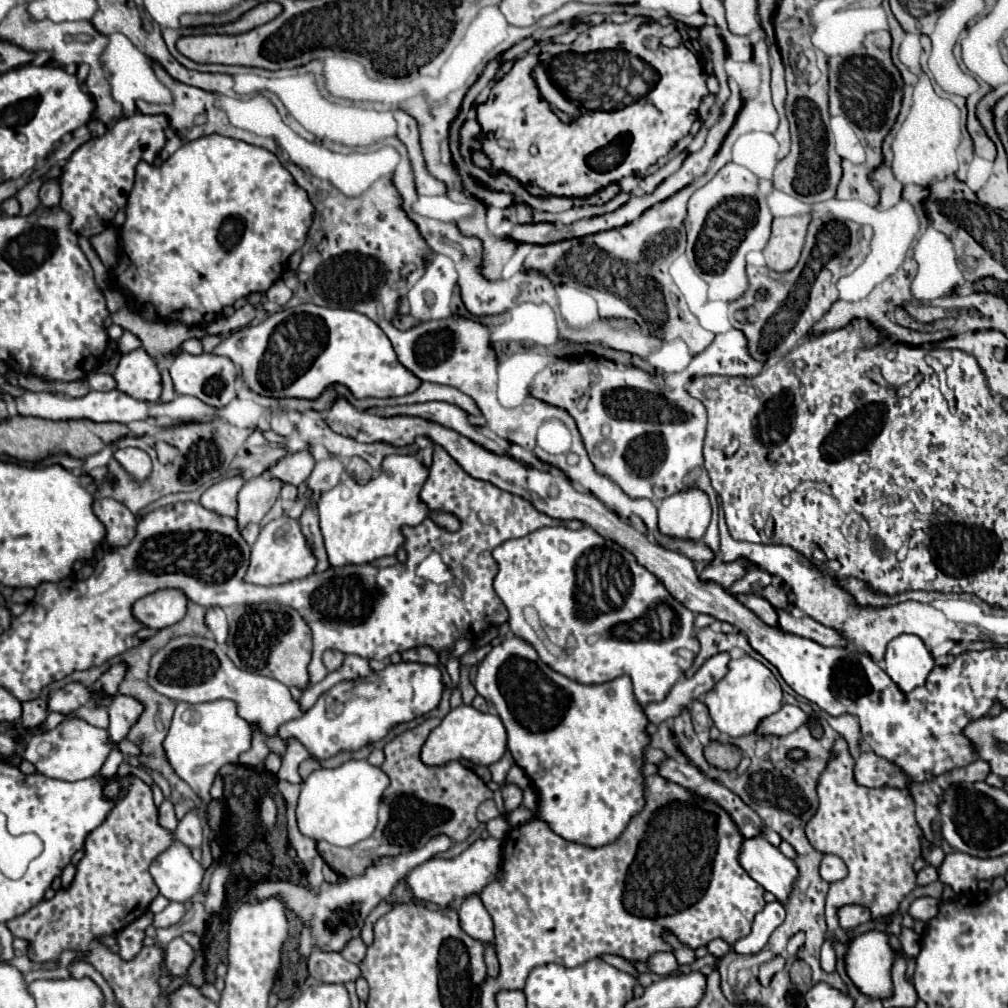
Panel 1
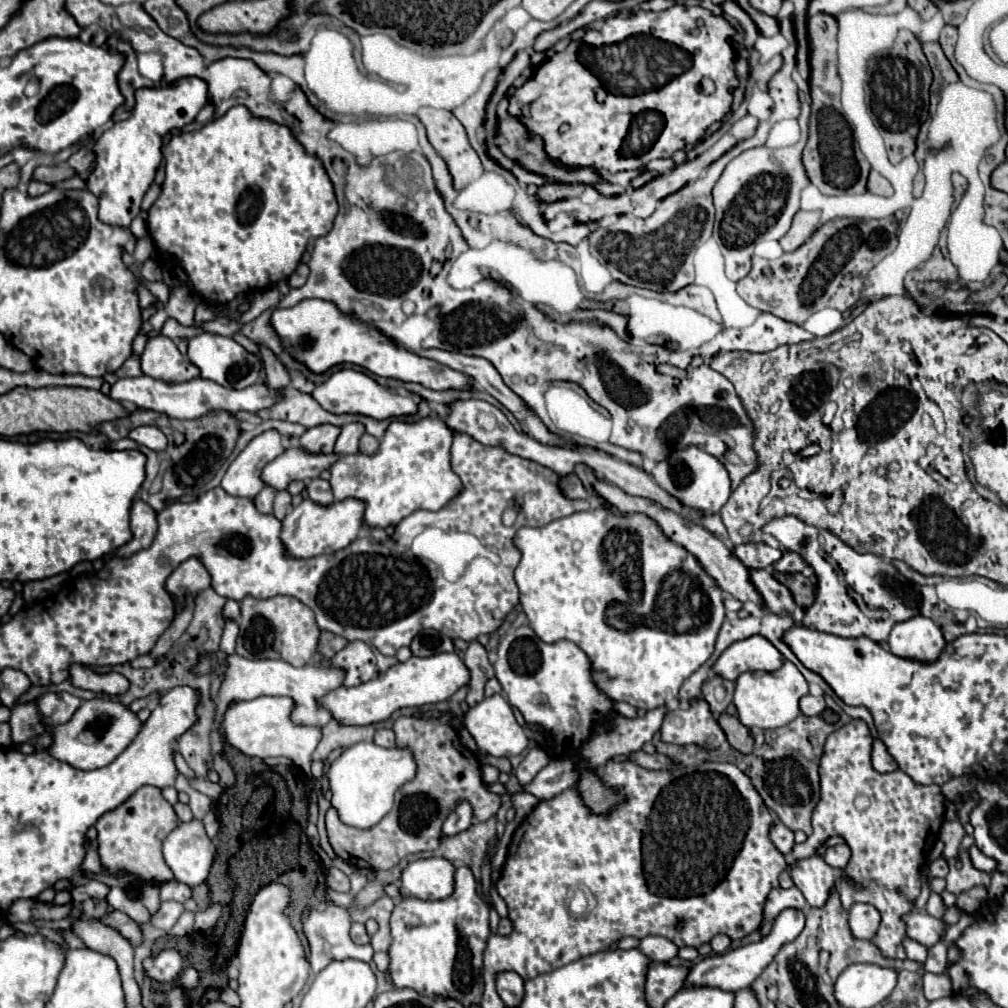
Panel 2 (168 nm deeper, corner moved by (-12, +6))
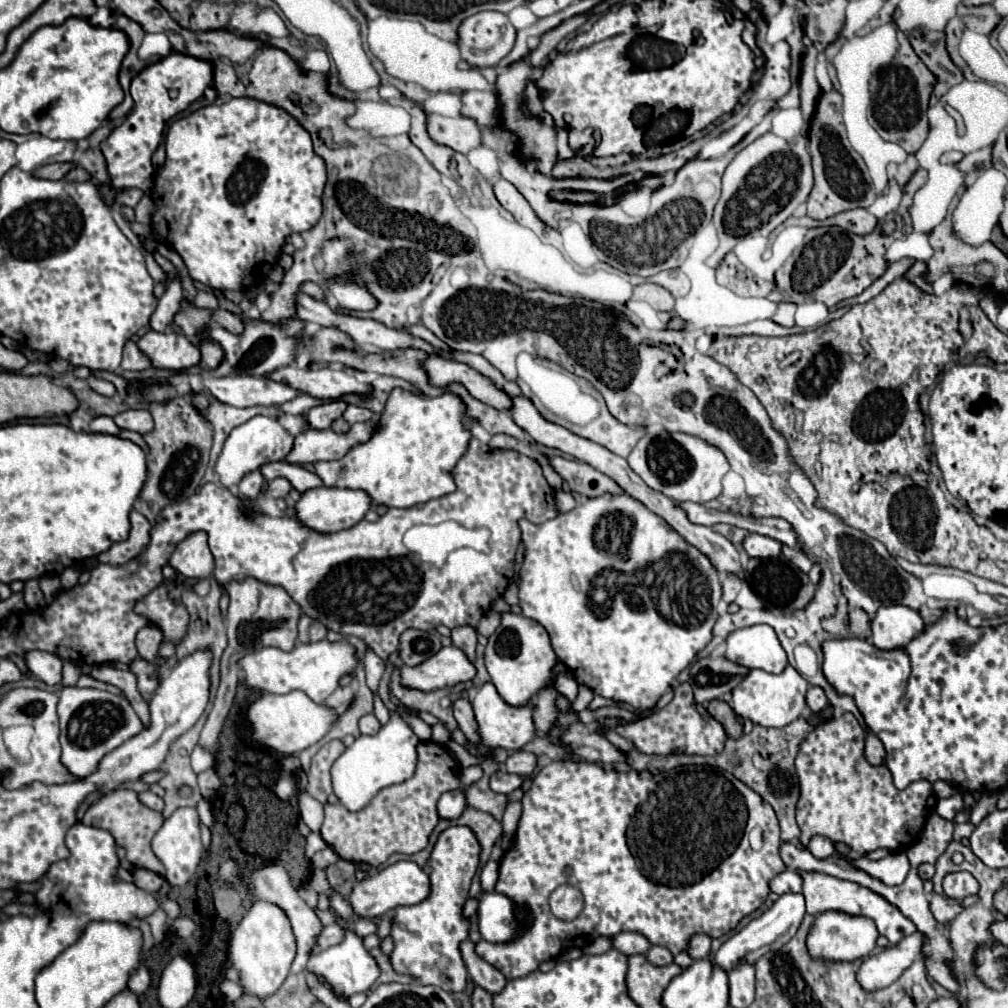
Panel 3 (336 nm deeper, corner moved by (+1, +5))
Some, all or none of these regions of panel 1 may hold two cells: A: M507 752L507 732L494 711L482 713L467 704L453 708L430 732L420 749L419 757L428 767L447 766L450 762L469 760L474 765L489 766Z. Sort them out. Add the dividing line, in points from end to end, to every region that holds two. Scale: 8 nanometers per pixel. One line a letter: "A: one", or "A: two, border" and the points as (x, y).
A: one

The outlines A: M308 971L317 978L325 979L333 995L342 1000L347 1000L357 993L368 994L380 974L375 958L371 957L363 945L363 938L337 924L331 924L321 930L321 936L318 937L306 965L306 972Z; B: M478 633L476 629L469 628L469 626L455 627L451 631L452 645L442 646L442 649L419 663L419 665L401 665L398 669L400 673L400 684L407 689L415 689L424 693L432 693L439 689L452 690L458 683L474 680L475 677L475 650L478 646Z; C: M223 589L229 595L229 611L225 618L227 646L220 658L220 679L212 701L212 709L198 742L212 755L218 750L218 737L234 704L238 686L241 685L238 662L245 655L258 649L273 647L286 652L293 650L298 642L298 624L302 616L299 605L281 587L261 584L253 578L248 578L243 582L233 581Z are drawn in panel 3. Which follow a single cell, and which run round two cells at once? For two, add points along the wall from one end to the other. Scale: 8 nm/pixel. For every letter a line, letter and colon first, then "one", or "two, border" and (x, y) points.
A: two, border (345, 929), (344, 938), (339, 943), (332, 944), (312, 954)
B: two, border (452, 644), (463, 653), (472, 663)
C: one

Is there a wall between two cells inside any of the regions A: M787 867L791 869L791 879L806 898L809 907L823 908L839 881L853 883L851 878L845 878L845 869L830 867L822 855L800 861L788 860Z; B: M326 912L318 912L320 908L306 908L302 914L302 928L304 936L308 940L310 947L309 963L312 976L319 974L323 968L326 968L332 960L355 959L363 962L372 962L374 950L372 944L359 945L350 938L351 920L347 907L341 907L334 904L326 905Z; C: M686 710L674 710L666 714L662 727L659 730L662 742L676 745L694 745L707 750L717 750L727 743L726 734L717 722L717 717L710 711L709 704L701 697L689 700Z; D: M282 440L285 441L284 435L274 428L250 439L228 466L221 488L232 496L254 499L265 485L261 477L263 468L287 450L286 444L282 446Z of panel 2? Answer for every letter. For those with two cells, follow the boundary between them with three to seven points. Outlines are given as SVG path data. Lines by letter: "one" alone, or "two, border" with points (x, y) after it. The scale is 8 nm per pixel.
A: one
B: one
C: one
D: one

